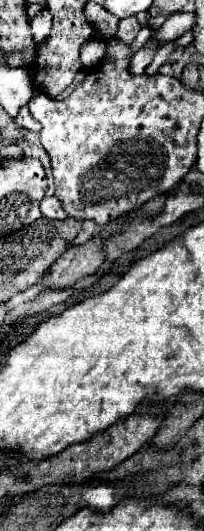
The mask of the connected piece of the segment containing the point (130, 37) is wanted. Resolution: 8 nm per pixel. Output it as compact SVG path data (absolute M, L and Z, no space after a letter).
M135 16L121 19L118 25L116 38L124 43L131 44L140 29L140 22Z

